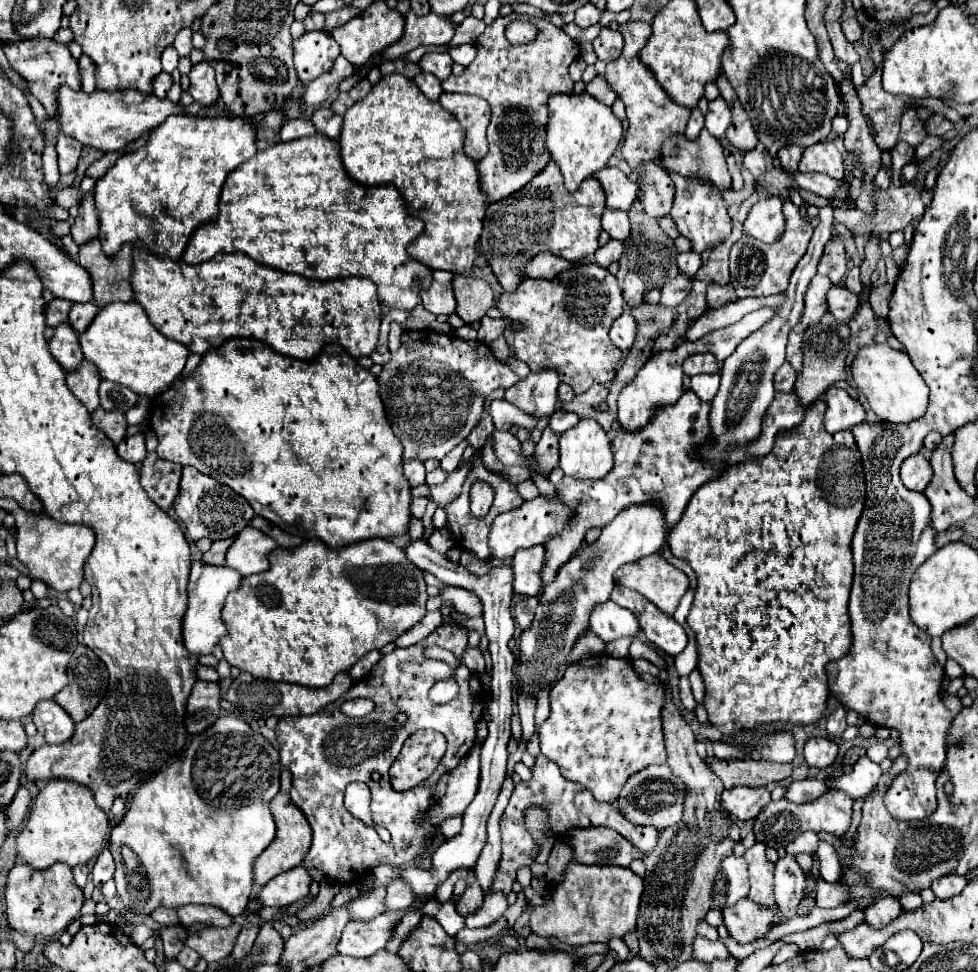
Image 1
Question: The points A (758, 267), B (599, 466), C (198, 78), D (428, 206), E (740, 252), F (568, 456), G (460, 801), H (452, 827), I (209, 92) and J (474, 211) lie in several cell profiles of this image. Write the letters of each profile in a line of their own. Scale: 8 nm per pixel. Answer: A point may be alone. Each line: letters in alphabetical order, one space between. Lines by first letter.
A E
B F
C I
D J
G
H

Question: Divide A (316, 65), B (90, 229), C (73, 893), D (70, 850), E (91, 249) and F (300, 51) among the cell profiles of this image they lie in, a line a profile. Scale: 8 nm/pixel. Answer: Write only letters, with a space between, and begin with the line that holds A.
A F
B
C
D
E

